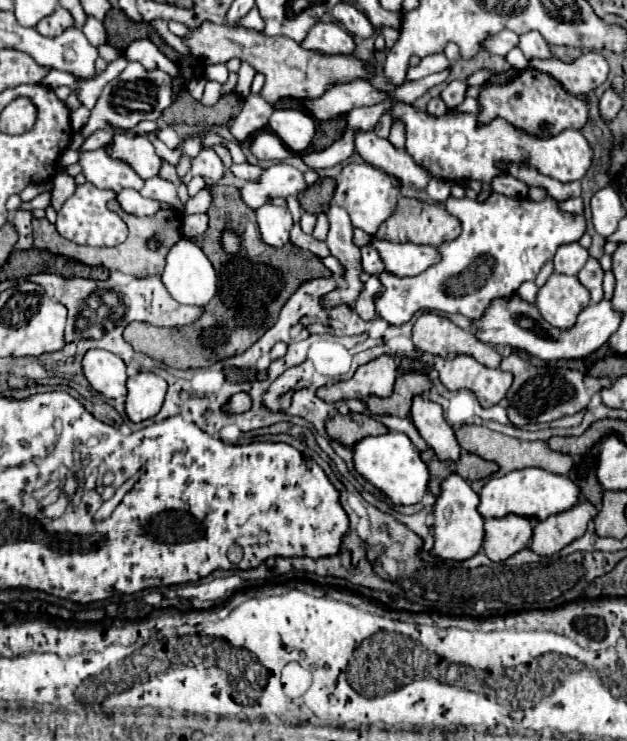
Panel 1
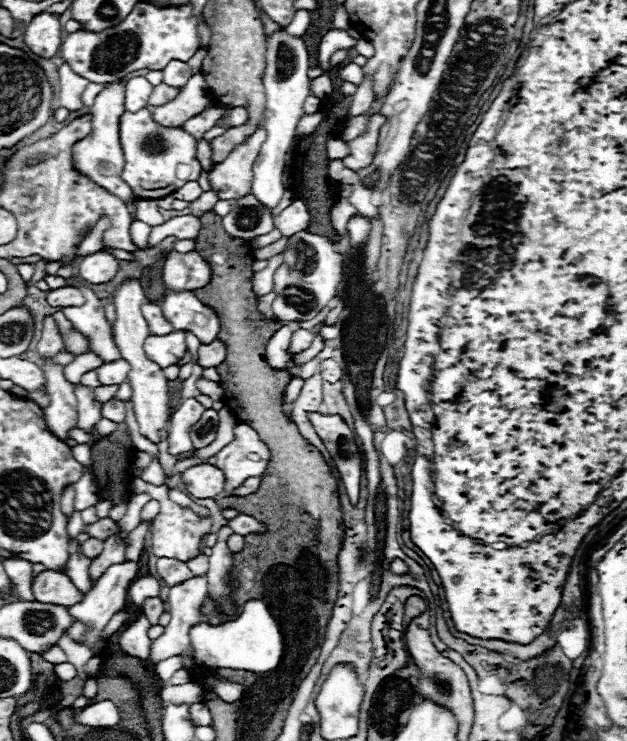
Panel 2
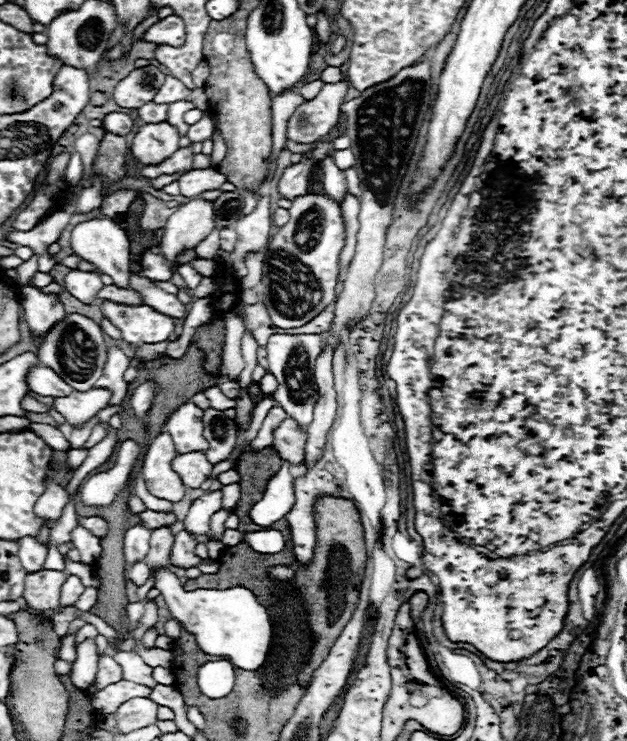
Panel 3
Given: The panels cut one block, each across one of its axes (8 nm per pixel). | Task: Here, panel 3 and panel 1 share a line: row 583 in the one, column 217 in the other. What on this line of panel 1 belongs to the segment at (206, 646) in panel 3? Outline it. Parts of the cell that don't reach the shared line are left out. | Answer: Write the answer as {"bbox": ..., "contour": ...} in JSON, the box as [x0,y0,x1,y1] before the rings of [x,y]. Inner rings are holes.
{"bbox":[181,148,224,183],"contour":[[[206,148],[198,156],[192,158],[190,172],[181,178],[181,181],[188,183],[194,176],[212,178],[212,180],[220,180],[224,176],[224,164],[222,164],[222,160],[216,156],[216,152],[212,148]]]}

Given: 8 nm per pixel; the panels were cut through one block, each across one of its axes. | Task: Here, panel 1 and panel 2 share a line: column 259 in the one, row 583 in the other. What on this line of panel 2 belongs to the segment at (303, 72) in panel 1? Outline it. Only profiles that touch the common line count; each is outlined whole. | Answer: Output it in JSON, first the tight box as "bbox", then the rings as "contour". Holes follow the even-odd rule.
{"bbox":[32,570,82,606],"contour":[[[56,570],[40,572],[32,582],[32,594],[42,604],[64,604],[72,606],[82,600],[82,594],[72,584],[72,580]]]}

